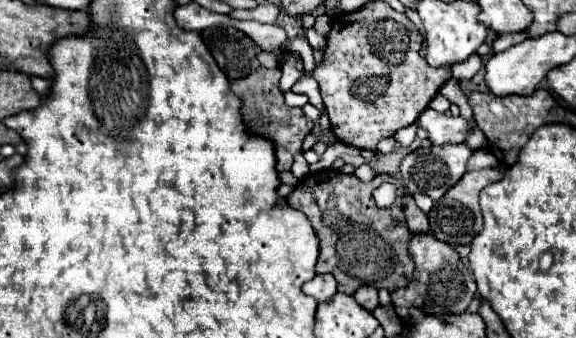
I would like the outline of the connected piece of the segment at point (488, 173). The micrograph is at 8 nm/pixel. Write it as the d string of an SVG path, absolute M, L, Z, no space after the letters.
M483 168L483 170L473 170L467 172L453 188L449 188L445 192L445 196L441 200L437 200L429 212L429 224L431 224L431 232L437 240L447 242L451 246L457 244L471 244L471 240L481 232L483 228L483 216L481 216L481 208L479 208L479 192L501 180L503 172L497 168Z

